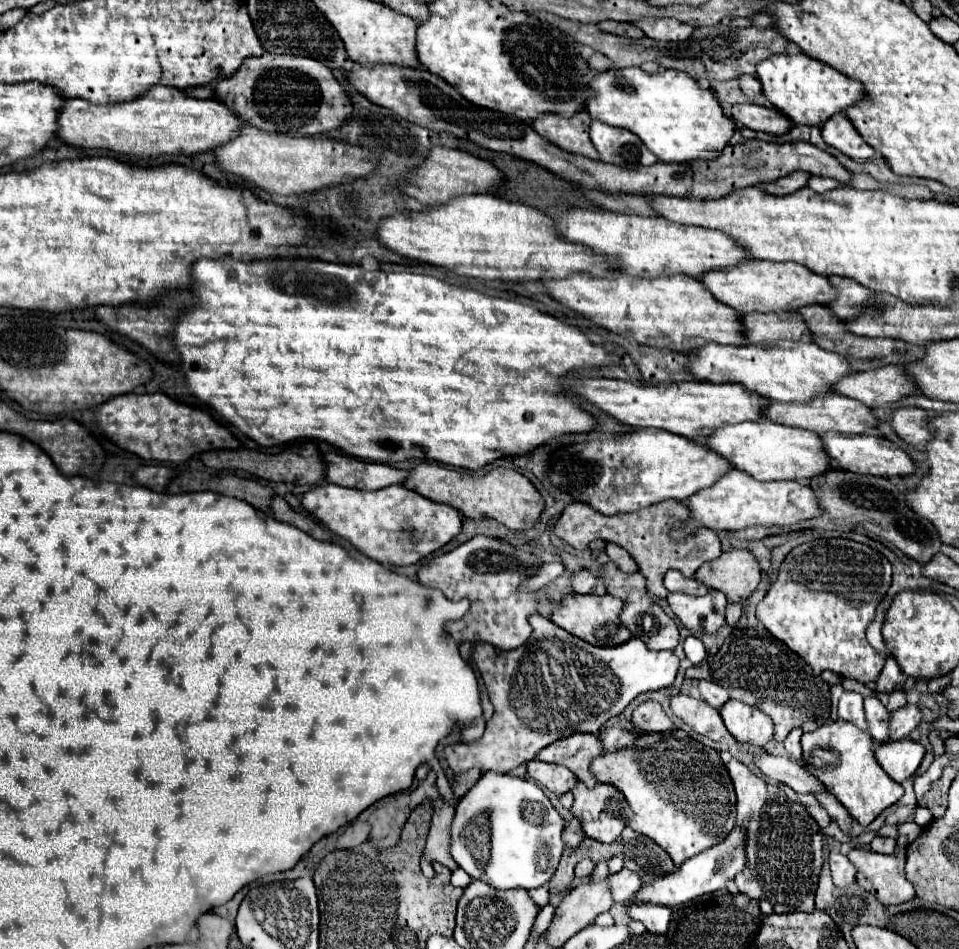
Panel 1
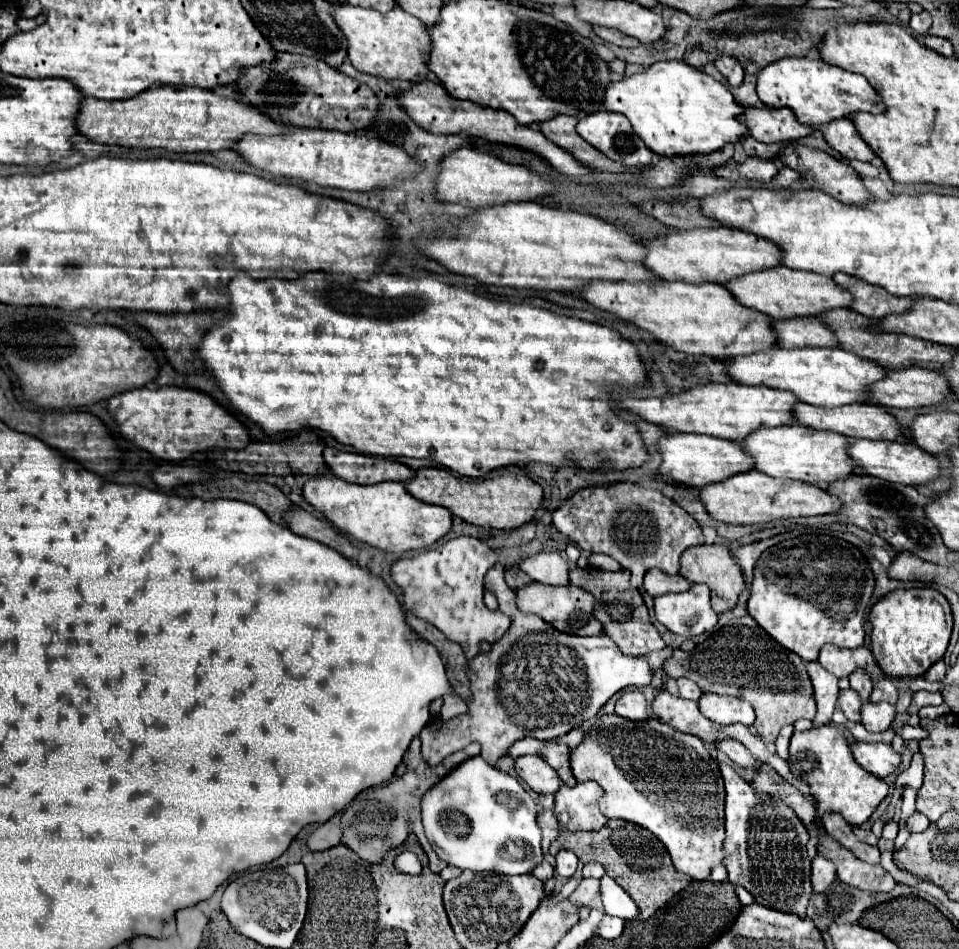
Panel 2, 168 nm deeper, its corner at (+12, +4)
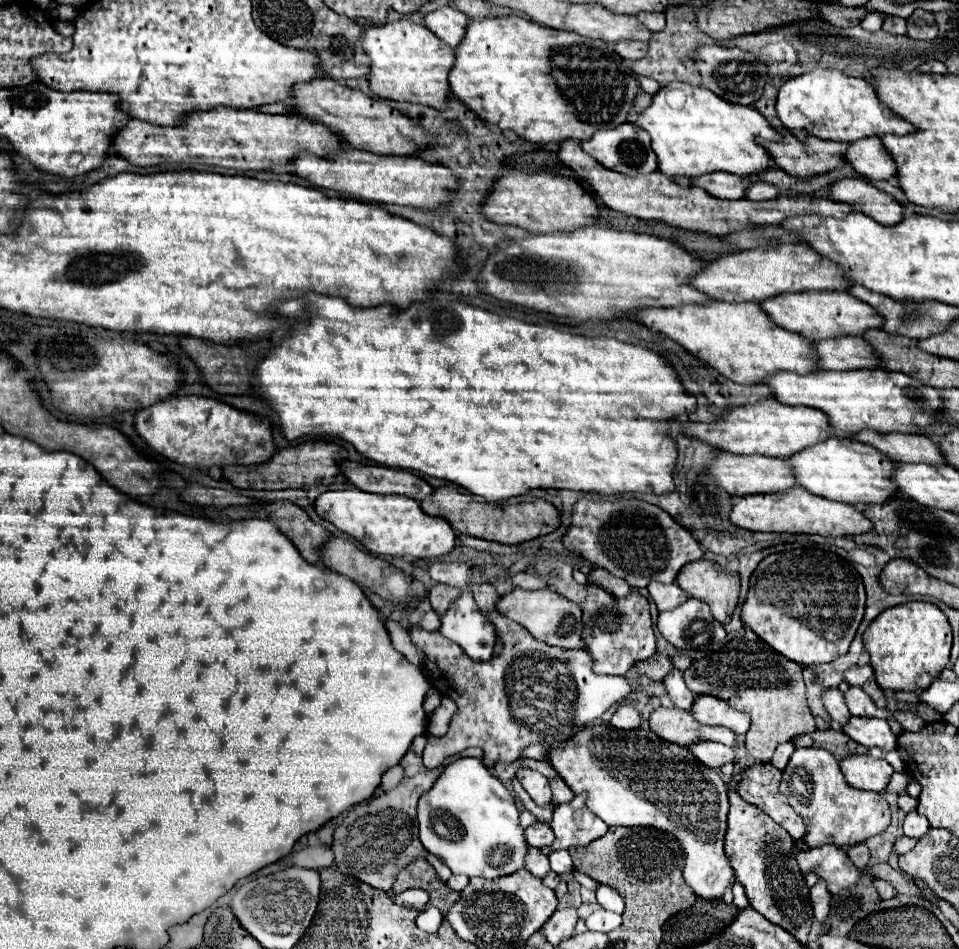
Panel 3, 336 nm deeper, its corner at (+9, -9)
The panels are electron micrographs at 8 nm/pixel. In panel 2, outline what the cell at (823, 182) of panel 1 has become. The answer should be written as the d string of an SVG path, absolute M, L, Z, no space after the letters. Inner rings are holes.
M782 167L770 185L776 187L776 189L782 189L782 187L790 187L790 185L792 185L794 181L798 181L798 179L800 179L800 177L798 177L796 171L792 171L790 167Z

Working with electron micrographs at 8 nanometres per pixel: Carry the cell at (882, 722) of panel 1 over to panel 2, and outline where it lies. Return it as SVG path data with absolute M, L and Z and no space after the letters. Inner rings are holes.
M854 689L840 691L838 705L840 705L840 709L844 711L844 715L846 715L850 721L854 721L854 723L860 721L860 709L862 709L862 703L864 703L864 701L860 699L860 695L858 695Z

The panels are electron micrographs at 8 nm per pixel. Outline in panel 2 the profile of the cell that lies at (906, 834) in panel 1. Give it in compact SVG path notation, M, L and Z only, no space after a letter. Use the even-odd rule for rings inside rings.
M914 813L912 817L908 817L908 819L906 819L906 829L908 829L910 833L924 831L928 825L930 825L930 821L928 821L924 815L920 815L920 813Z

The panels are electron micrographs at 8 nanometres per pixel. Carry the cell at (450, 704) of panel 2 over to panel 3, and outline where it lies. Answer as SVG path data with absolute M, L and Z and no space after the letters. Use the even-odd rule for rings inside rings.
M443 696L441 706L435 708L431 712L431 716L429 716L427 734L431 734L431 736L445 736L445 732L449 728L449 722L451 722L451 718L453 718L455 712L457 712L457 704L451 698Z

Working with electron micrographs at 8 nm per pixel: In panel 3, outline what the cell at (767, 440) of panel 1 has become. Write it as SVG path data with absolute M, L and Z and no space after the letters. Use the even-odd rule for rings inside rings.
M831 436L829 440L805 448L787 460L795 470L799 486L829 500L845 504L885 504L885 500L891 500L899 494L897 486L891 482L895 462L887 456L881 456L881 452L877 452L873 446L859 444L849 438Z

